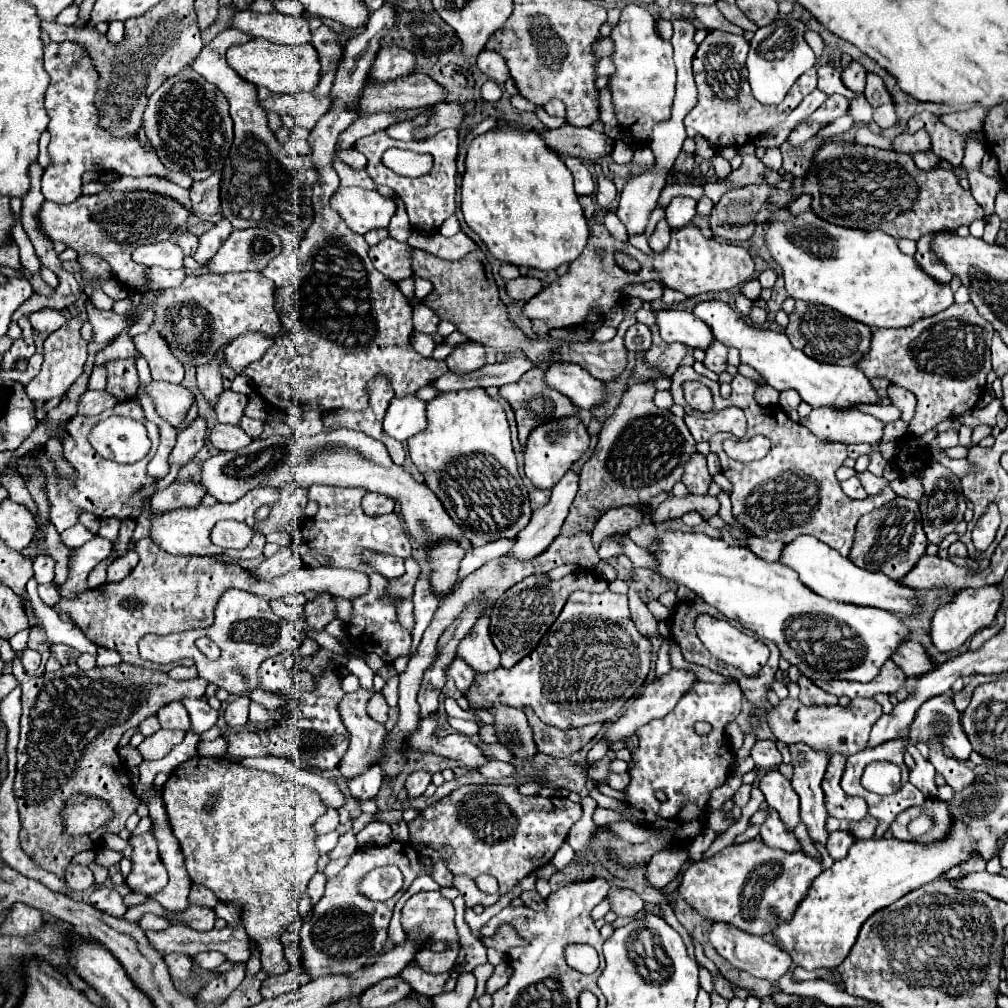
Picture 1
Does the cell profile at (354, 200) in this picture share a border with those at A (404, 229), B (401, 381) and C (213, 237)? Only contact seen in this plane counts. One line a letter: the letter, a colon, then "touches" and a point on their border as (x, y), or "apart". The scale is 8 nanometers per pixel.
A: touches (395, 214)
B: touches (341, 216)
C: apart

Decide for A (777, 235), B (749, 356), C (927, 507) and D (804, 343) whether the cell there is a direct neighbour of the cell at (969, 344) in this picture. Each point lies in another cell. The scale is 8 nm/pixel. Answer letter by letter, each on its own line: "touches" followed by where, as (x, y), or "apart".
A: touches (916, 321)
B: touches (862, 371)
C: touches (922, 469)
D: touches (869, 347)

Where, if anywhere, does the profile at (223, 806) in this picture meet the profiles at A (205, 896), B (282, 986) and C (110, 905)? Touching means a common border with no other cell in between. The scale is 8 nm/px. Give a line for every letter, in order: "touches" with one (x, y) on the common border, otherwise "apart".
A: touches (207, 889)
B: touches (279, 973)
C: apart

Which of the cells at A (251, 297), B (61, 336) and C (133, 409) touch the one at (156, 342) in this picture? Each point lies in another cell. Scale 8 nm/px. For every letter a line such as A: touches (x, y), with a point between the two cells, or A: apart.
A: touches (168, 346)
B: apart
C: apart

